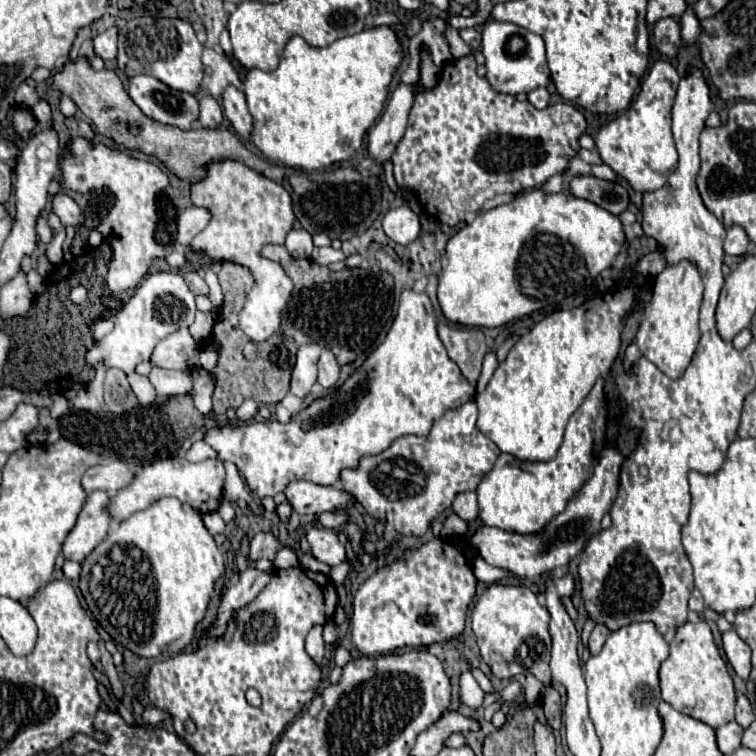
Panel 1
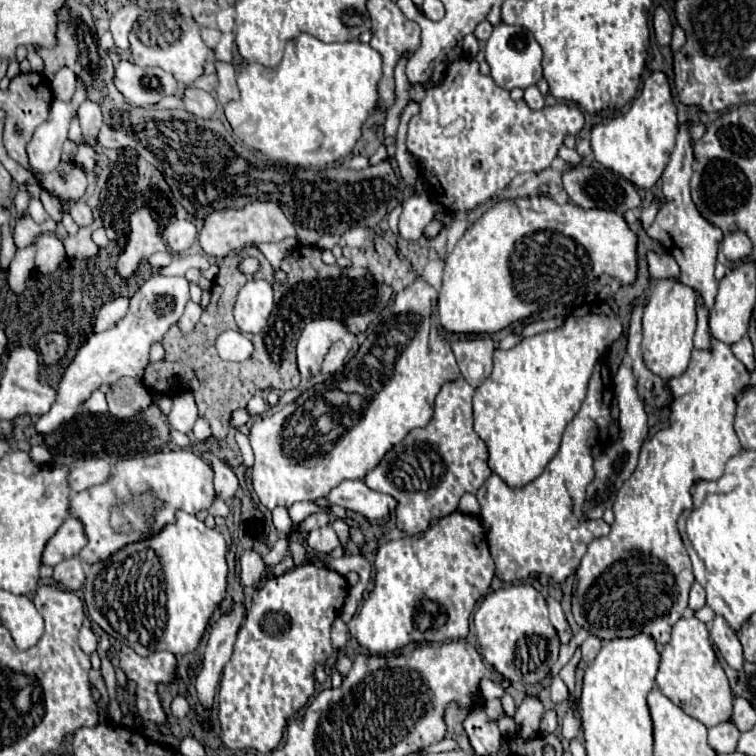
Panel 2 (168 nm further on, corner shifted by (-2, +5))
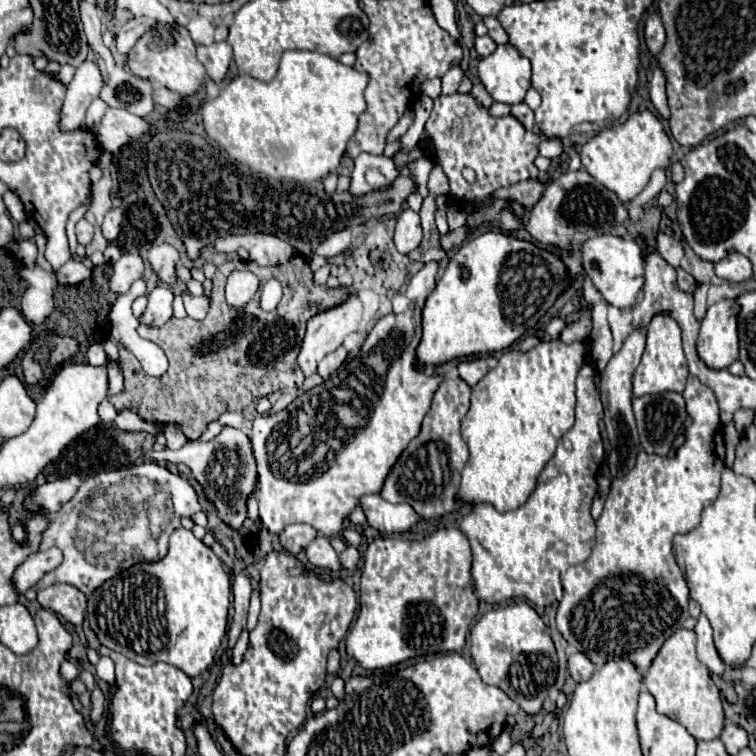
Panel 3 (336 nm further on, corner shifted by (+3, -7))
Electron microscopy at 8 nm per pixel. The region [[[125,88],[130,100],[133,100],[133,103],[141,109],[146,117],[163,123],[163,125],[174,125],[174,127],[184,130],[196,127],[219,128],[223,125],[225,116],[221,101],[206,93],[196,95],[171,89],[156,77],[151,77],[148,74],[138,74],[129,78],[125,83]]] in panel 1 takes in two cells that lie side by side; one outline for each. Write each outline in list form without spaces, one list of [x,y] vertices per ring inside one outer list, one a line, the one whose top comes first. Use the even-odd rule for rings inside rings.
[[[138,74],[125,83],[130,100],[141,109],[142,113],[163,125],[174,125],[178,129],[194,129],[200,117],[199,95],[171,89],[156,77],[148,74]]]
[[[203,93],[199,95],[200,117],[197,121],[197,127],[219,128],[223,125],[223,109],[221,101],[213,98],[211,95]]]

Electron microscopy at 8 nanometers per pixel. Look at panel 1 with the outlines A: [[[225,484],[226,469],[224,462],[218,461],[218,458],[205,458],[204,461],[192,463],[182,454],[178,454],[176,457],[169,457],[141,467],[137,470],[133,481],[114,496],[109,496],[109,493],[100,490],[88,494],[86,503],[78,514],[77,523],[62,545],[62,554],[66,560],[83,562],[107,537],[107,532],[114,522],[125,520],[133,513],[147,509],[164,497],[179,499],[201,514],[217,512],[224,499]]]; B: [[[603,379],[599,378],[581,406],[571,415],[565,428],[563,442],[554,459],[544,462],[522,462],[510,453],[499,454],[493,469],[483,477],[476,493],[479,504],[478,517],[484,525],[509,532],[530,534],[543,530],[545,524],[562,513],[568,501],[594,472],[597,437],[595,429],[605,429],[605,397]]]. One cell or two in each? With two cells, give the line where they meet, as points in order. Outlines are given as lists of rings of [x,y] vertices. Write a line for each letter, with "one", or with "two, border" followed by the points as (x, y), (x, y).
A: two, border (110, 496), (108, 514), (113, 522)
B: one

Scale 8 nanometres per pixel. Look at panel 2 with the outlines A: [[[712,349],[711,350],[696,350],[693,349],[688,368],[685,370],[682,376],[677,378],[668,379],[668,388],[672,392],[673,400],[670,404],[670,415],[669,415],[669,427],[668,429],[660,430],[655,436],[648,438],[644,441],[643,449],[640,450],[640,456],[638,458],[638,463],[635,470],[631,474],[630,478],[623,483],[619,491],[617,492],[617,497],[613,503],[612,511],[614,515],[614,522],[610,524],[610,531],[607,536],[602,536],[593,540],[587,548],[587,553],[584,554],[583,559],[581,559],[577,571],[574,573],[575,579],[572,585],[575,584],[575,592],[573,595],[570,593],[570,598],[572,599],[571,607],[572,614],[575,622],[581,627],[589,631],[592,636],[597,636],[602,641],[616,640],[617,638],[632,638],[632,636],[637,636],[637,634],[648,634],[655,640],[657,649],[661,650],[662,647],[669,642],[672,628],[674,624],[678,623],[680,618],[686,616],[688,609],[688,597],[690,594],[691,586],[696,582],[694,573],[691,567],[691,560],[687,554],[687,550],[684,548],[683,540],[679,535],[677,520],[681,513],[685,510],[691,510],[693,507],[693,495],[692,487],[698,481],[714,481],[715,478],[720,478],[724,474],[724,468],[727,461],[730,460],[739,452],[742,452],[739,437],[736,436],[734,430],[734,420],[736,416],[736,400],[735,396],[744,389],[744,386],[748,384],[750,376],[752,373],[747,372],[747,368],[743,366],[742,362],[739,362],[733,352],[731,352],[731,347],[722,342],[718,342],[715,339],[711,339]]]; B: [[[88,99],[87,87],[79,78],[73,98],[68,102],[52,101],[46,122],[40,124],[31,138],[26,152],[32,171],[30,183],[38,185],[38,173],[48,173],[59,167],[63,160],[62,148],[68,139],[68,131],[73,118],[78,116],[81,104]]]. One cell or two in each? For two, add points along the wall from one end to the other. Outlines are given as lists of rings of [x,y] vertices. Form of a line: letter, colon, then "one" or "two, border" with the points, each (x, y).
A: one
B: one

